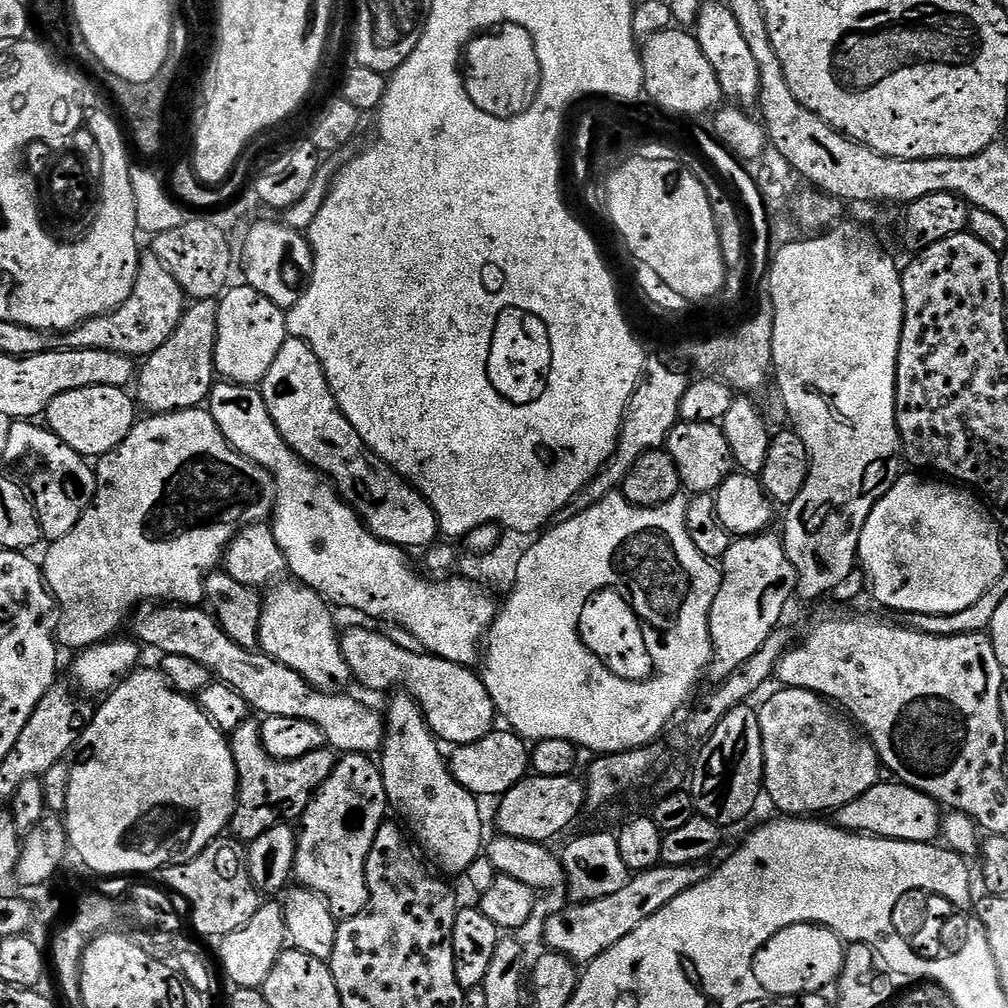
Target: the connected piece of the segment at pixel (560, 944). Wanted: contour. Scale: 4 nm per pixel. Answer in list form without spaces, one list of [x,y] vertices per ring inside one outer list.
[[[704,862],[697,864],[659,863],[654,868],[629,875],[626,883],[612,894],[592,900],[568,902],[565,908],[552,912],[544,920],[544,940],[549,949],[565,952],[577,962],[587,962],[600,956],[614,942],[634,931],[648,916],[653,916],[687,888],[693,888],[710,871]]]

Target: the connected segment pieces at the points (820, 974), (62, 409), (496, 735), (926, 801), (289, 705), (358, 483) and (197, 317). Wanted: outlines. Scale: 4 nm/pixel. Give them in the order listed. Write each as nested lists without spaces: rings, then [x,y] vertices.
[[[807,922],[792,924],[764,943],[760,951],[762,958],[756,960],[753,968],[757,978],[755,983],[773,997],[797,996],[805,993],[819,993],[827,984],[835,985],[844,968],[846,955],[845,941],[837,933],[823,924]]]
[[[109,384],[86,386],[78,390],[66,390],[50,402],[46,413],[46,427],[70,450],[85,458],[99,458],[110,454],[130,434],[138,419],[138,404],[124,388],[115,388]]]
[[[493,730],[473,744],[461,744],[450,752],[450,767],[454,778],[477,798],[499,798],[510,791],[519,780],[530,772],[530,748],[521,737],[511,730]]]
[[[878,782],[866,794],[835,809],[834,820],[848,832],[862,832],[869,836],[885,836],[891,840],[909,840],[927,844],[942,832],[942,808],[934,798],[911,788],[909,784]]]
[[[145,602],[135,609],[136,636],[141,645],[149,644],[160,654],[182,654],[182,658],[194,658],[202,662],[215,679],[234,686],[242,698],[246,698],[249,709],[260,712],[261,717],[282,716],[302,718],[322,730],[325,741],[337,753],[363,752],[372,754],[384,743],[386,720],[360,700],[344,692],[324,692],[316,688],[302,674],[290,670],[282,662],[270,658],[263,650],[253,650],[236,645],[220,625],[200,606],[157,606]]]
[[[291,338],[284,341],[282,350],[278,350],[278,354],[274,358],[274,362],[270,366],[270,370],[262,382],[262,391],[266,406],[270,410],[270,418],[274,418],[274,426],[278,426],[278,430],[282,434],[284,441],[287,442],[289,446],[291,446],[291,448],[294,449],[303,460],[305,460],[306,463],[312,465],[317,472],[323,474],[329,481],[331,481],[333,485],[335,485],[340,495],[352,505],[353,510],[355,510],[356,513],[362,517],[365,526],[368,527],[369,530],[371,530],[371,532],[378,537],[378,539],[385,540],[391,544],[397,544],[399,548],[403,548],[405,550],[413,550],[412,548],[420,548],[419,550],[427,549],[429,545],[431,545],[433,541],[437,539],[438,525],[436,523],[436,511],[433,510],[430,505],[428,505],[427,500],[425,500],[424,497],[421,496],[420,493],[417,492],[416,489],[413,488],[403,476],[400,476],[396,471],[394,471],[392,467],[389,466],[389,464],[382,458],[378,458],[369,452],[368,447],[362,442],[362,438],[358,434],[358,430],[354,430],[350,426],[348,419],[346,419],[346,417],[340,413],[340,407],[337,406],[334,394],[326,382],[326,374],[318,362],[318,358],[314,354],[314,350],[310,350],[310,346],[306,346],[306,342],[302,342],[301,340],[293,340]]]
[[[198,300],[189,303],[184,309],[184,316],[174,330],[174,334],[170,334],[170,338],[166,338],[166,342],[162,342],[162,346],[158,346],[158,350],[143,357],[141,364],[144,365],[141,368],[139,365],[138,368],[138,383],[135,385],[137,388],[134,396],[145,413],[181,412],[187,408],[201,407],[207,401],[212,392],[214,377],[217,375],[216,359],[214,358],[217,326],[218,304],[216,300]]]

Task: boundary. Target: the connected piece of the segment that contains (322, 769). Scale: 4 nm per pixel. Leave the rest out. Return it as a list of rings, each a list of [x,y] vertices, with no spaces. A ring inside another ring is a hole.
[[[241,720],[228,736],[236,767],[236,808],[232,811],[230,828],[244,842],[251,842],[270,826],[281,823],[291,808],[303,809],[316,789],[330,778],[337,761],[327,747],[316,748],[293,760],[279,760],[261,746],[259,731],[254,730],[250,720]]]

